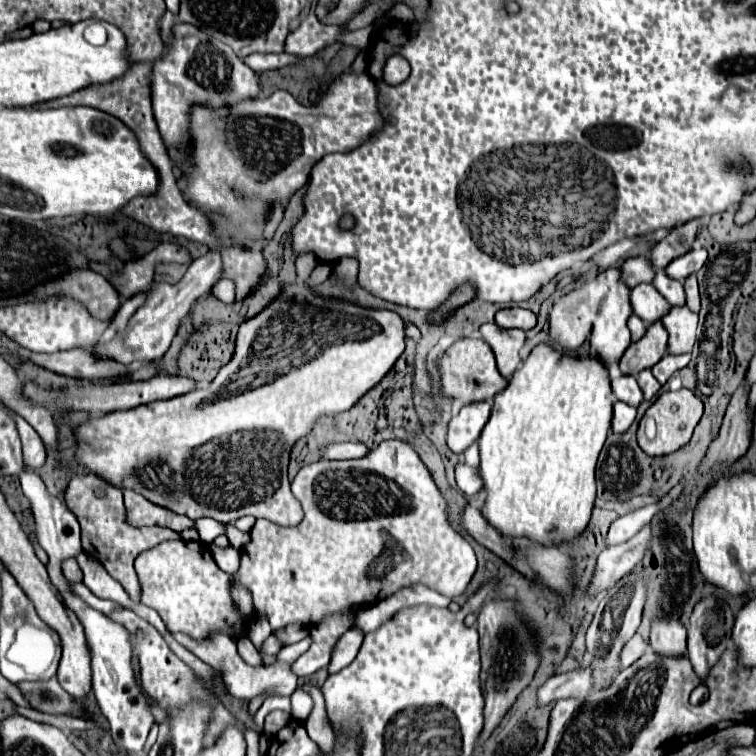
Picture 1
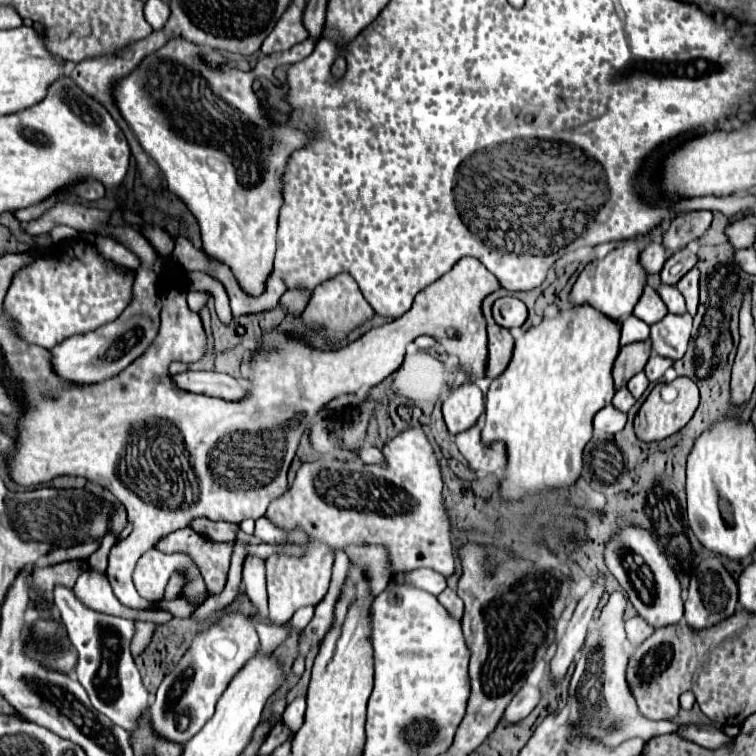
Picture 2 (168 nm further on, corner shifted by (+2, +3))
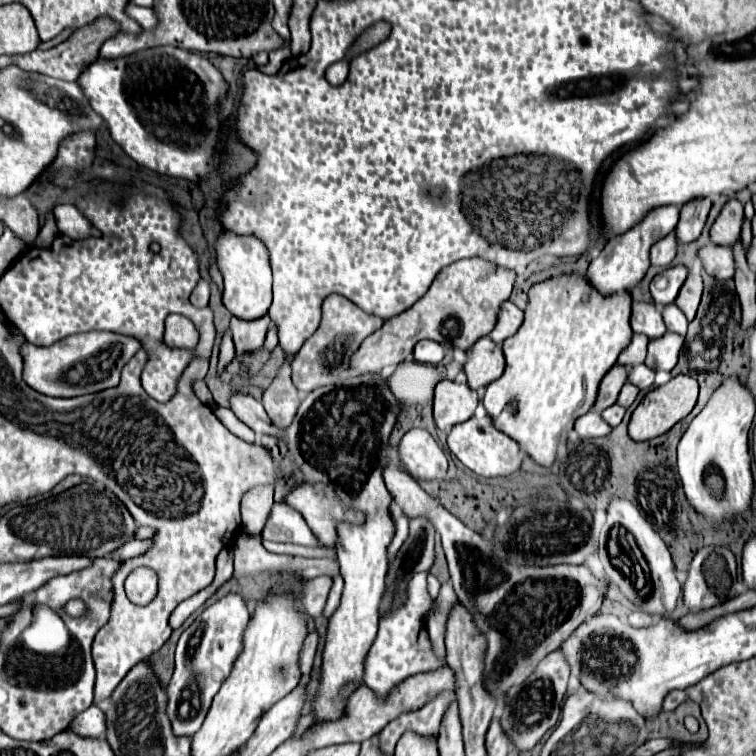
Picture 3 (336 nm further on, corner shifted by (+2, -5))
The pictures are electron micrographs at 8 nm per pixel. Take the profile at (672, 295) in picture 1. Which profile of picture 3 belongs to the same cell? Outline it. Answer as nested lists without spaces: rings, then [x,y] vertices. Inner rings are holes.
[[[675,304],[663,306],[661,312],[663,312],[663,320],[665,320],[667,330],[685,336],[685,332],[687,332],[687,318],[685,318],[685,314]]]

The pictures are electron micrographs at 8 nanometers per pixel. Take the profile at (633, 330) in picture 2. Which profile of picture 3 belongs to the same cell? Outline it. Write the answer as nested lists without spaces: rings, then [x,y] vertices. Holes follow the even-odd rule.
[[[633,334],[631,342],[627,344],[627,348],[621,352],[617,364],[623,364],[623,366],[637,366],[641,362],[645,362],[645,356],[647,356],[647,344],[649,344],[649,338],[647,336],[641,336],[641,334]]]

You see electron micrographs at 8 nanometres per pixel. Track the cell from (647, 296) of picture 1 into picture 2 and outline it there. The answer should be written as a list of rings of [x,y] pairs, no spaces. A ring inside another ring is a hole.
[[[645,286],[639,302],[633,308],[633,316],[637,316],[639,320],[643,320],[647,324],[655,324],[655,322],[663,320],[665,314],[667,314],[667,308],[665,308],[663,300],[659,298],[659,294],[651,286]]]

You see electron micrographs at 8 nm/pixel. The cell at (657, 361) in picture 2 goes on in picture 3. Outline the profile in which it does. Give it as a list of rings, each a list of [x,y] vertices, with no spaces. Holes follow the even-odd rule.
[[[637,364],[631,368],[629,372],[629,382],[633,382],[637,388],[651,388],[655,380],[655,372],[651,368],[647,368],[645,364]]]

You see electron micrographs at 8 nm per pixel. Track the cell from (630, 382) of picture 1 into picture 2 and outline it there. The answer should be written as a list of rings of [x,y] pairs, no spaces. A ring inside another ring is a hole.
[[[619,388],[619,390],[615,392],[611,404],[613,404],[617,410],[621,410],[621,412],[629,412],[629,408],[635,404],[635,398],[629,394],[627,388]]]

